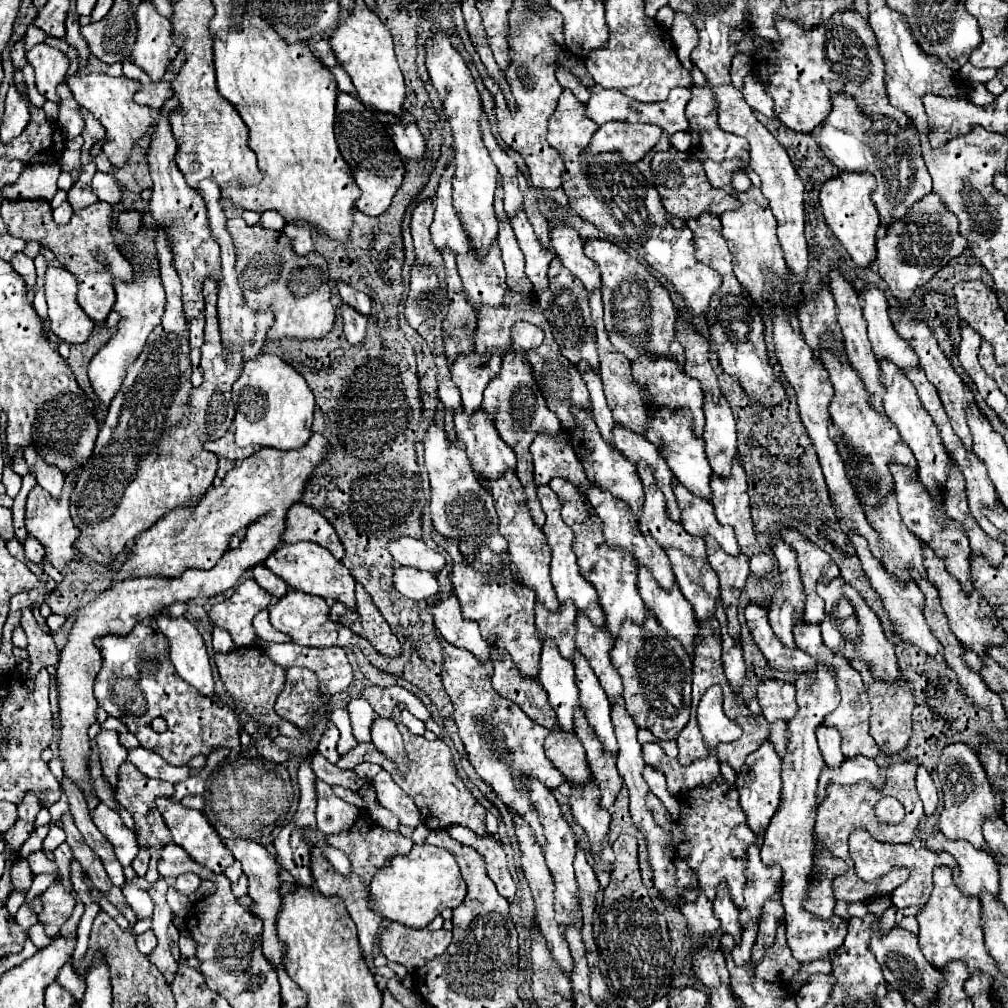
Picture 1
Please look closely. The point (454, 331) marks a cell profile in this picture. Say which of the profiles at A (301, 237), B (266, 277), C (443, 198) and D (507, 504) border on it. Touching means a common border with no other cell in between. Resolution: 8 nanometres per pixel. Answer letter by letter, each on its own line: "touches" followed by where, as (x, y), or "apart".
A: apart
B: apart
C: touches (449, 248)
D: apart

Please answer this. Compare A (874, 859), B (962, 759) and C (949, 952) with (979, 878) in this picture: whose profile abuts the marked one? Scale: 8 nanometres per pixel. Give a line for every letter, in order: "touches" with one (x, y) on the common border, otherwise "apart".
A: touches (943, 851)
B: touches (960, 839)
C: touches (961, 889)

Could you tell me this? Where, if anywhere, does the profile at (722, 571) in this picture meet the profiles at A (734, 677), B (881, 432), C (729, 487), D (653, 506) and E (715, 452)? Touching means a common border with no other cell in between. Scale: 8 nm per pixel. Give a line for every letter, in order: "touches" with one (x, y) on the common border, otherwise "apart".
A: touches (723, 607)
B: apart
C: touches (748, 559)
D: touches (705, 548)
E: apart

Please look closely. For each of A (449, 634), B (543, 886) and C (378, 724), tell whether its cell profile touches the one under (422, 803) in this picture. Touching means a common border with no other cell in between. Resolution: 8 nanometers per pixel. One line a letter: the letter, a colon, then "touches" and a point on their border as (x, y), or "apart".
A: apart
B: apart
C: touches (390, 758)

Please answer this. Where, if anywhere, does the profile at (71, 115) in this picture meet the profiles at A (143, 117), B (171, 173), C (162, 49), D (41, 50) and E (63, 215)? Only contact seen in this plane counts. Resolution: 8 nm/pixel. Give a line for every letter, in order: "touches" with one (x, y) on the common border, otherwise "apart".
A: touches (72, 94)
B: apart
C: apart
D: touches (56, 90)
E: apart

